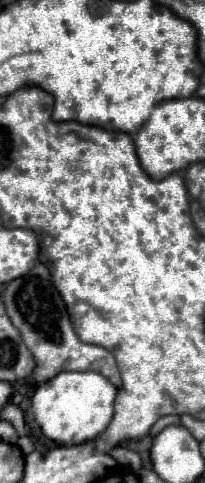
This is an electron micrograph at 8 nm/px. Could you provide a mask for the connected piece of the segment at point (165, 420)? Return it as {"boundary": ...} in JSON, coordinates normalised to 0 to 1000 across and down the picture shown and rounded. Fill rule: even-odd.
{"boundary":[[[820,859],[780,865],[737,886],[732,903],[751,905],[780,892],[790,892],[805,884],[824,880],[873,880],[873,863],[859,859]]]}

